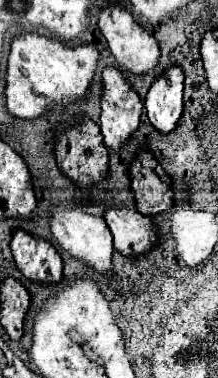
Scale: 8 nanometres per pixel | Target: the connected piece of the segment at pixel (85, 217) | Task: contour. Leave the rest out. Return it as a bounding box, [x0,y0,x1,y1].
[51,208,113,278]

